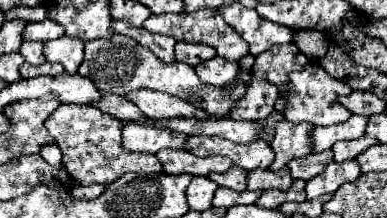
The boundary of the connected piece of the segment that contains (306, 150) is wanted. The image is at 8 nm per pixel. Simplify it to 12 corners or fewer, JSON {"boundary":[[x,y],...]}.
{"boundary":[[281,119],[271,147],[279,171],[313,149],[311,123]]}

